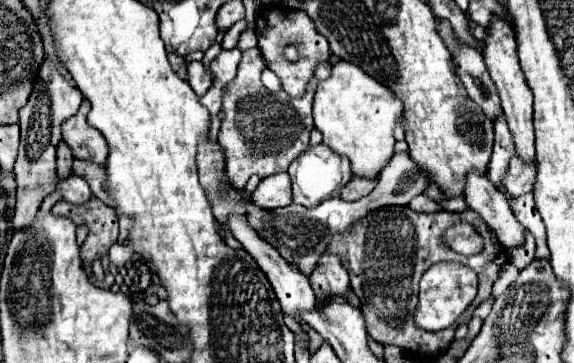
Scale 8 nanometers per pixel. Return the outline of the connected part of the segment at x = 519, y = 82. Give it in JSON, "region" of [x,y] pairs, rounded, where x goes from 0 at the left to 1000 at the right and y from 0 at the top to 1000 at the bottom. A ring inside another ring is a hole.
{"region":[[[861,52],[857,69],[850,74],[850,102],[843,113],[843,174],[850,185],[850,201],[868,245],[875,300],[885,333],[885,350],[895,372],[899,394],[899,427],[906,427],[916,444],[930,444],[930,355],[927,355],[927,251],[916,229],[916,212],[909,201],[906,168],[902,168],[902,129],[899,129],[899,91],[895,80],[875,58]]]}

